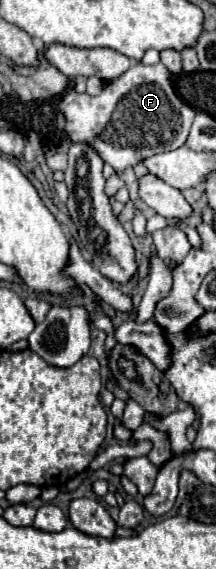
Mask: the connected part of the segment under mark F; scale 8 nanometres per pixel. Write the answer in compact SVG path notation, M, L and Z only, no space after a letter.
M142 63L134 65L118 79L108 81L96 97L76 93L72 89L62 95L58 109L64 115L64 131L68 139L72 143L90 145L104 163L114 167L116 173L122 173L160 151L174 151L176 147L182 147L188 139L192 119L196 117L196 111L176 95L170 73L162 63L152 67Z

